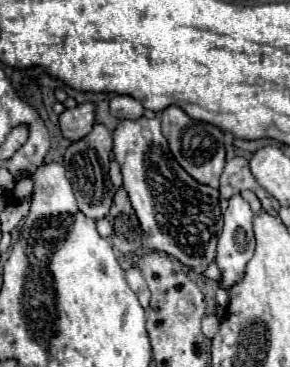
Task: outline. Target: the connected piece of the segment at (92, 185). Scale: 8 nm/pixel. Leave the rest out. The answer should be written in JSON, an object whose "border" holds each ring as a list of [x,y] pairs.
{"border":[[[95,123],[93,131],[87,137],[71,143],[69,149],[65,151],[65,161],[67,163],[63,163],[63,165],[67,169],[69,181],[73,183],[73,191],[75,191],[75,197],[77,197],[79,211],[93,221],[99,221],[99,219],[107,217],[111,201],[113,201],[113,193],[115,193],[115,187],[109,181],[109,173],[107,173],[109,171],[111,147],[113,147],[113,137],[111,137],[109,129]]]}

